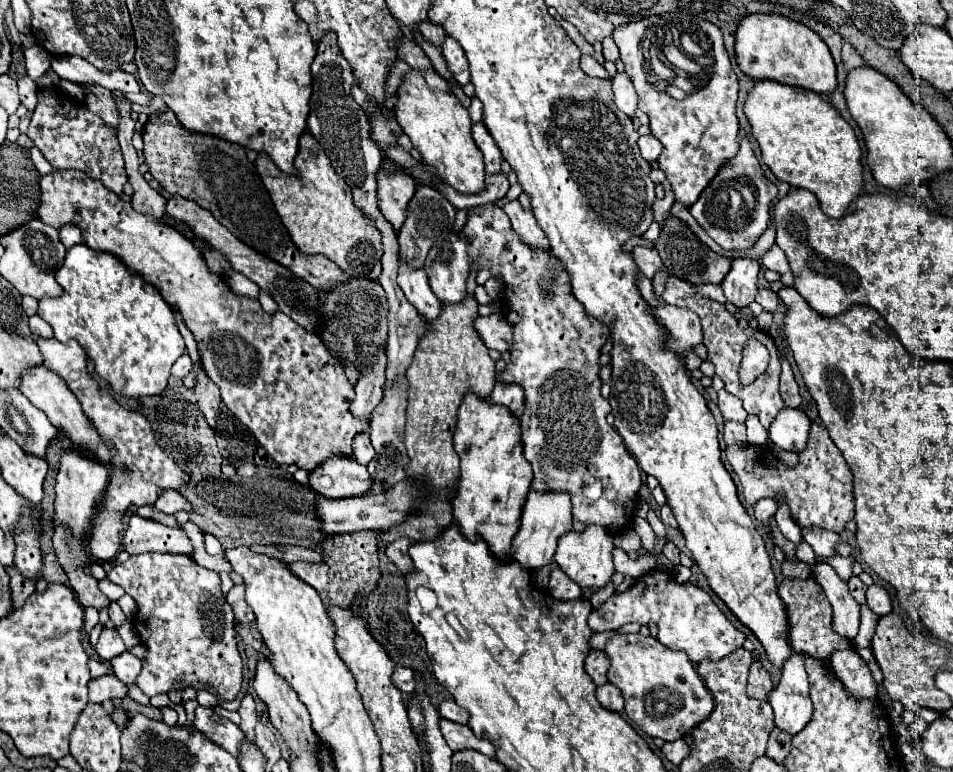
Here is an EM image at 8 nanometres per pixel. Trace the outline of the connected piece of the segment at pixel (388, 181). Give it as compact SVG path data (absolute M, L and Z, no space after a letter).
M382 170L378 172L378 204L396 234L406 220L406 206L414 192L414 180L406 178L406 174L394 174L394 178L386 178Z

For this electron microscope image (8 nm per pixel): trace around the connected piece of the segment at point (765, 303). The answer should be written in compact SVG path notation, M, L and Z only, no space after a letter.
M760 288L760 290L758 290L756 302L758 302L764 310L770 310L770 312L774 312L774 310L780 306L778 294L776 294L776 292L772 292L772 290L768 290L768 288Z

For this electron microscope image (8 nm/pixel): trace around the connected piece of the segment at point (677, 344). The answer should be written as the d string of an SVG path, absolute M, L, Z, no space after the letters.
M664 304L654 308L652 316L658 320L662 328L666 328L666 334L668 334L666 348L670 352L680 354L690 346L696 346L702 342L702 328L700 328L698 316L692 310Z

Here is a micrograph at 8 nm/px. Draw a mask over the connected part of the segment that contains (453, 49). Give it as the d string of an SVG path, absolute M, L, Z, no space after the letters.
M446 36L444 42L442 42L442 52L444 52L444 58L448 62L448 68L452 70L452 74L456 76L456 80L464 86L470 82L470 70L468 70L468 60L466 60L466 54L464 50L460 48L460 44Z

